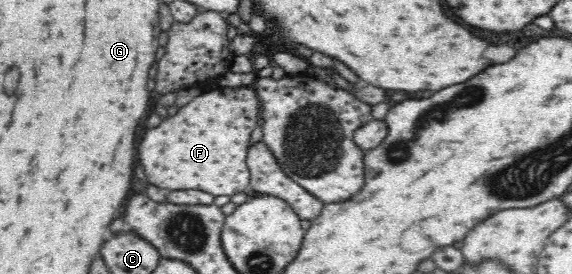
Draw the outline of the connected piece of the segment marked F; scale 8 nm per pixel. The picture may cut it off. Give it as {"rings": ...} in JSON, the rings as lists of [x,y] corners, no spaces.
{"rings":[[[252,86],[220,87],[197,95],[175,116],[163,120],[157,128],[149,128],[139,142],[139,164],[145,168],[147,180],[167,190],[203,190],[213,196],[233,196],[249,186],[249,170],[245,156],[251,132],[259,126],[259,100]]]}

